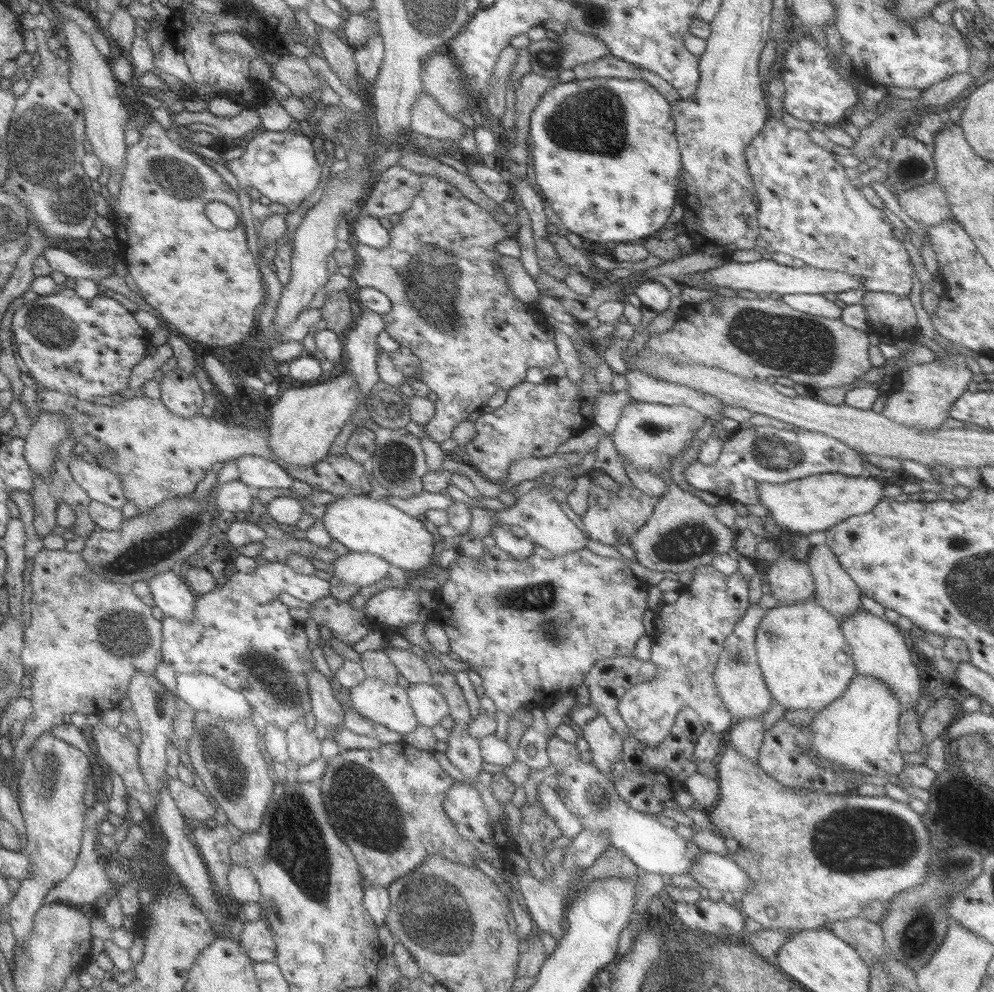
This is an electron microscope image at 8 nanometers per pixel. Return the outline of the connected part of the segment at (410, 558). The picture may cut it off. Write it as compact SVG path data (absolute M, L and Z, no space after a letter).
M372 495L339 496L327 504L325 515L319 519L330 538L337 540L348 551L377 556L389 567L393 566L414 575L436 563L433 536L427 532L419 518L409 516Z

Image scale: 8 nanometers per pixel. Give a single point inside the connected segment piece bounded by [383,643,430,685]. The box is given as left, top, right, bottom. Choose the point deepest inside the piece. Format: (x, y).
(414, 670)

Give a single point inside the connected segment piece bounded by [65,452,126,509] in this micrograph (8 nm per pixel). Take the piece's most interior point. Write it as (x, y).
(100, 485)

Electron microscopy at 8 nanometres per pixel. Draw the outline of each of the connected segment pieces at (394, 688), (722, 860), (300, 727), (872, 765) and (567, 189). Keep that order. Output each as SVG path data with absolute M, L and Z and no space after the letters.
M365 677L348 691L353 711L365 720L372 720L401 735L409 734L417 726L406 688L396 682L387 684Z
M701 851L692 862L689 876L705 889L729 892L733 899L741 900L743 893L750 886L749 877L739 868L729 856L719 856L710 851Z
M303 718L287 727L286 746L288 759L297 767L320 758L320 740L315 738L311 729L305 727Z
M855 673L847 688L825 708L817 711L807 726L810 732L811 750L817 759L825 760L829 765L834 765L843 771L865 775L870 781L879 777L898 776L904 766L902 753L897 744L897 723L901 711L901 705L897 702L896 696L893 696L893 693L880 680Z
M585 78L571 82L554 81L555 86L545 89L529 115L528 135L531 146L531 168L535 184L557 215L566 232L591 242L637 243L641 239L655 236L658 230L667 227L667 218L671 214L674 202L678 201L676 184L681 170L680 152L674 135L674 119L670 113L670 103L655 89L641 80L615 80L613 78Z

